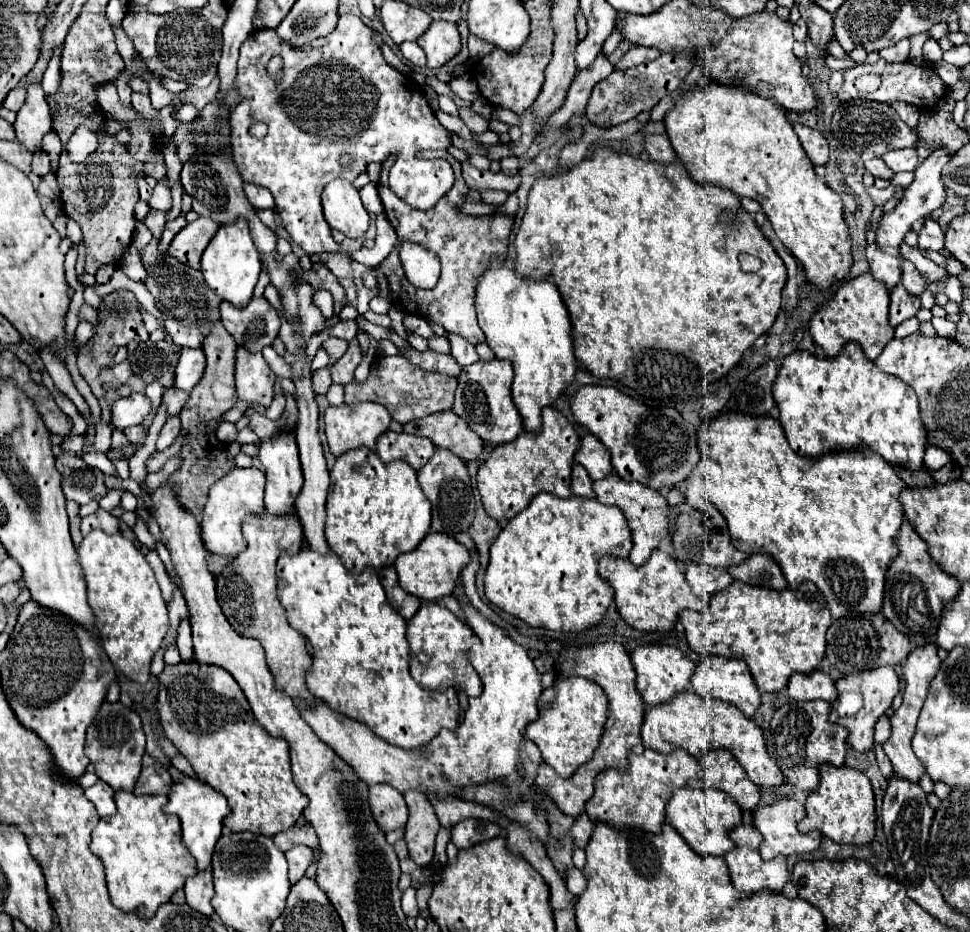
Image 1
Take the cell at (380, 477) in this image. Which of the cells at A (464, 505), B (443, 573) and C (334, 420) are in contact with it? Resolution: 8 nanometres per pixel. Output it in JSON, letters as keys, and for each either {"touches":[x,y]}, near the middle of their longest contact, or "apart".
{"A":{"touches":[427,499]},"B":{"touches":[410,550]},"C":{"touches":[355,448]}}

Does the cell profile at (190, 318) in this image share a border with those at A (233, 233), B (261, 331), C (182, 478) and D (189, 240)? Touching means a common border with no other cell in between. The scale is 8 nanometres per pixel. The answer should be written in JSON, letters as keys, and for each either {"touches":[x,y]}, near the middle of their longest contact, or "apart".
{"A":{"touches":[209,286]},"B":{"touches":[219,310]},"C":{"touches":[209,331]},"D":{"touches":[181,262]}}

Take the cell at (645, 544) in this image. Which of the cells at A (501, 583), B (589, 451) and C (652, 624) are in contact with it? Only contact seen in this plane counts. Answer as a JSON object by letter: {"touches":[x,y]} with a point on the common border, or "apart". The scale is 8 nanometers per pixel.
{"A":{"touches":[625,519]},"B":{"touches":[604,476]},"C":{"touches":[646,561]}}

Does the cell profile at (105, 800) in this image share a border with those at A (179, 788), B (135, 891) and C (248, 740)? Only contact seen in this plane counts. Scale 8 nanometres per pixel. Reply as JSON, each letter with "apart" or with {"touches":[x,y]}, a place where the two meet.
{"A":"apart","B":{"touches":[115,807]},"C":"apart"}

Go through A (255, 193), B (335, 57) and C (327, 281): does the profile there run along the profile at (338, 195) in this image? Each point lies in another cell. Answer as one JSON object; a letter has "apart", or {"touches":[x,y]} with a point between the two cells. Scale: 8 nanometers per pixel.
{"A":"apart","B":{"touches":[321,201]},"C":"apart"}

